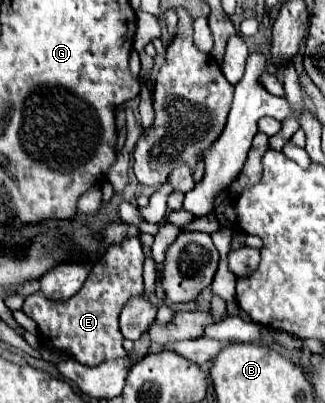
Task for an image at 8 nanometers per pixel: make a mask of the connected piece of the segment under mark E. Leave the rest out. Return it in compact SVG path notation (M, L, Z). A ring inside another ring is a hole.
M127 235L121 243L107 247L103 263L97 263L87 281L69 301L55 303L39 291L23 303L23 313L31 317L41 331L47 347L71 353L83 365L99 365L109 359L125 357L123 335L119 331L119 315L129 299L143 295L143 249L137 235Z

